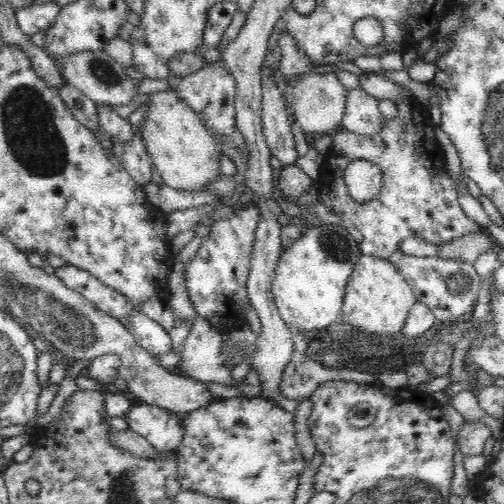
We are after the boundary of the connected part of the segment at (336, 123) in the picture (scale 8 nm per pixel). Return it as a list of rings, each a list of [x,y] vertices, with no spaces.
[[[305,73],[292,88],[297,125],[302,127],[305,133],[334,134],[336,130],[342,128],[344,112],[346,112],[346,100],[348,100],[348,90],[335,73],[315,74]]]

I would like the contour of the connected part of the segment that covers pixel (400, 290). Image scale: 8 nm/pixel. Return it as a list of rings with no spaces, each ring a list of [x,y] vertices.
[[[361,254],[345,289],[341,324],[385,339],[392,338],[403,330],[416,301],[408,281],[389,259]]]

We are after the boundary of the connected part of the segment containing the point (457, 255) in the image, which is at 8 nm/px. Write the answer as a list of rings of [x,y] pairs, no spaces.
[[[485,231],[472,232],[439,245],[438,258],[456,259],[473,263],[486,251],[497,249],[497,245]]]

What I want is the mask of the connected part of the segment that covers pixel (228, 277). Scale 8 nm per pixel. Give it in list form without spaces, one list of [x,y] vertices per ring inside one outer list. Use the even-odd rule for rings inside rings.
[[[251,203],[246,208],[239,207],[230,218],[214,222],[184,271],[185,285],[194,310],[206,319],[217,313],[220,332],[228,333],[248,326],[244,308],[251,305],[247,282],[259,217],[260,207]]]

